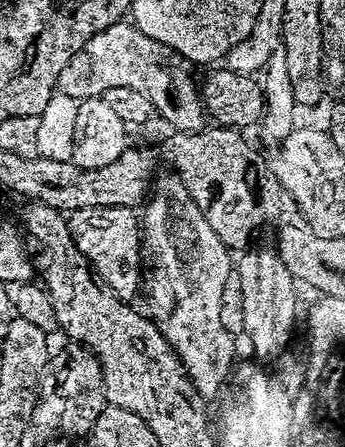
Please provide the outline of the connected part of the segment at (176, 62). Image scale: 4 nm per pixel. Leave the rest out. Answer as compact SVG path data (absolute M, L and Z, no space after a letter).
M116 22L92 33L63 70L57 81L57 92L68 96L68 101L78 102L94 96L106 97L107 92L121 86L129 86L153 102L160 117L167 119L172 129L196 132L205 124L205 109L197 80L191 77L184 57L169 46L149 38L134 23Z

